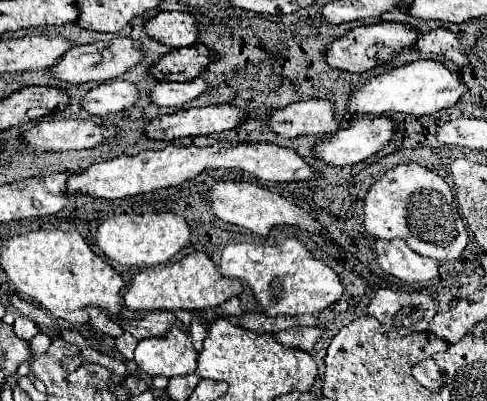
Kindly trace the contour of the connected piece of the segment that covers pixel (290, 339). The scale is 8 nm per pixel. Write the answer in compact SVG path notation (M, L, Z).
M292 327L288 331L276 333L274 339L280 345L284 345L284 347L292 347L292 349L300 349L300 351L310 351L320 335L322 335L320 327Z

